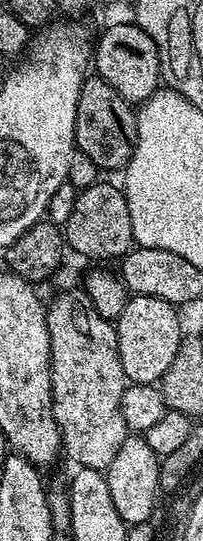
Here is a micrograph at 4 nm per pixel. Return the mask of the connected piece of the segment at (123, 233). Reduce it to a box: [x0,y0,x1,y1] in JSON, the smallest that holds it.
[63,180,134,260]

